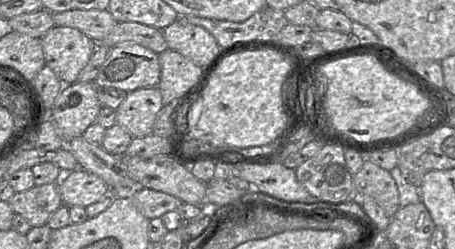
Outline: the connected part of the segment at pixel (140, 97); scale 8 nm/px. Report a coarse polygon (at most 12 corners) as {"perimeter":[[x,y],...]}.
{"perimeter":[[158,87],[128,92],[116,124],[133,138],[151,134],[163,108]]}

